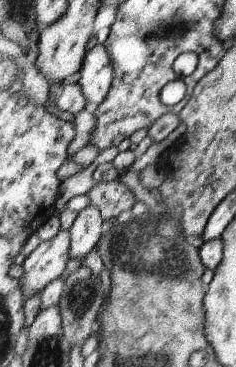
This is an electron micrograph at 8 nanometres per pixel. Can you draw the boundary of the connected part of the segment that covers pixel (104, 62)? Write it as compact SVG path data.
M105 44L96 45L89 51L87 59L81 71L80 79L85 96L88 99L87 108L96 113L97 109L105 103L113 89L115 75L115 63Z

